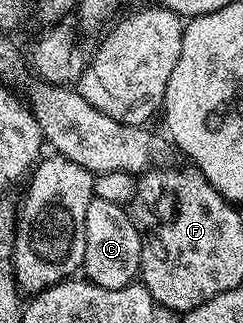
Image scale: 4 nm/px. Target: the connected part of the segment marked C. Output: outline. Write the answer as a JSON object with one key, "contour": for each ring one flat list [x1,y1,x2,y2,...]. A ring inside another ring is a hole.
{"contour":[[93,196,86,210,86,255,82,273,98,287,121,289,133,284,140,272,140,236,123,205,106,203]]}

